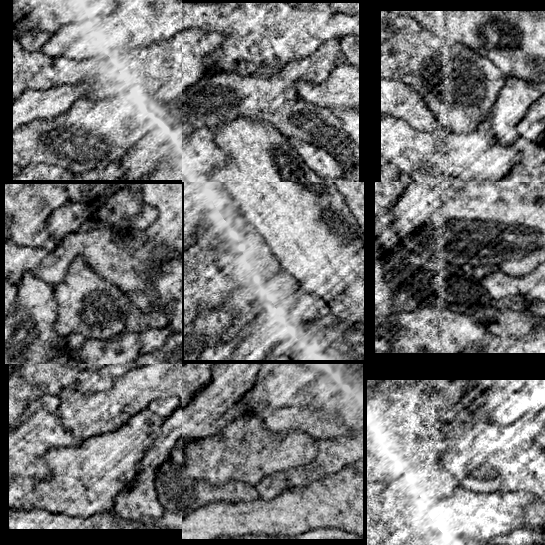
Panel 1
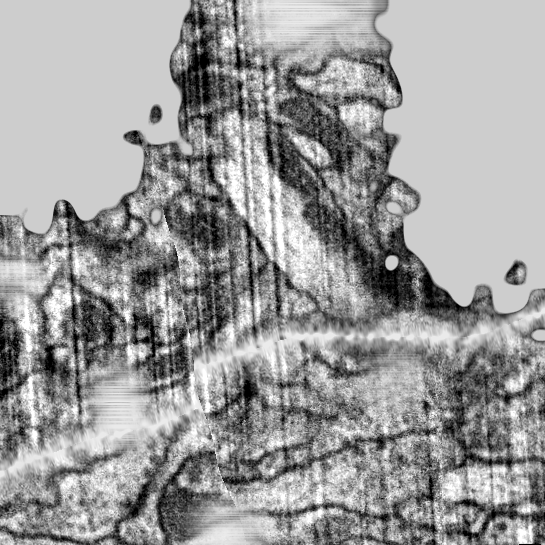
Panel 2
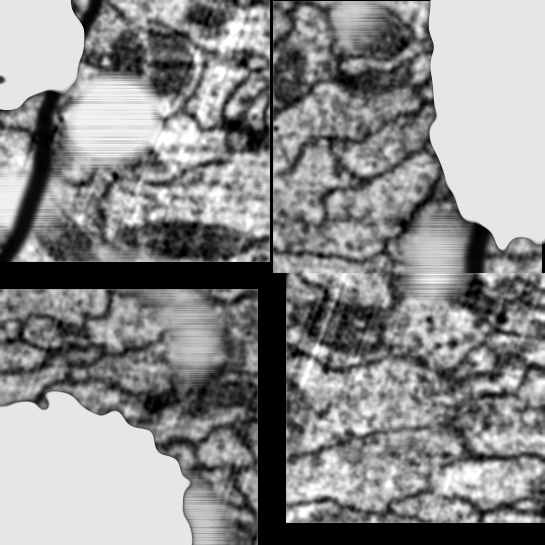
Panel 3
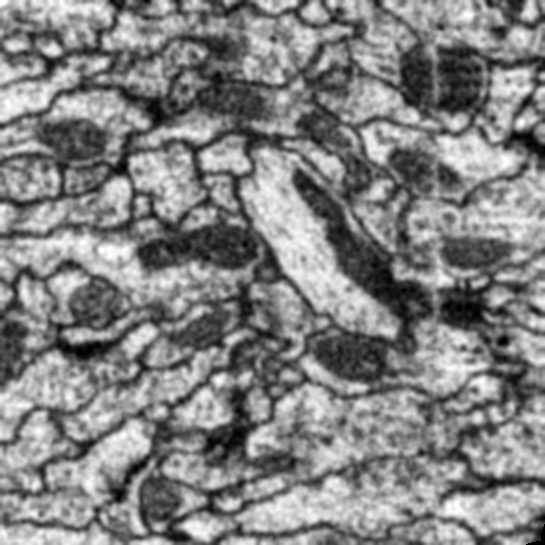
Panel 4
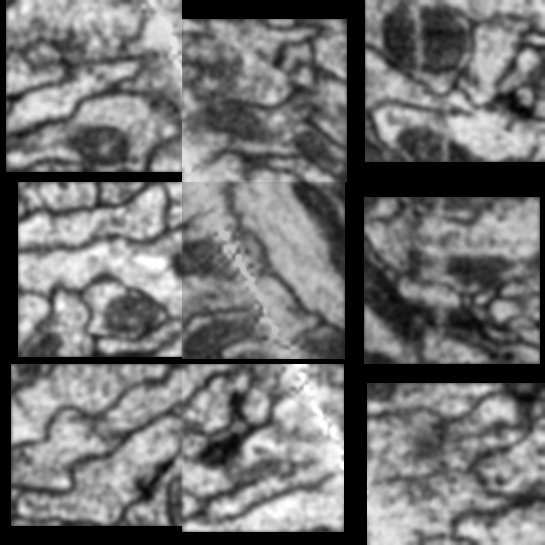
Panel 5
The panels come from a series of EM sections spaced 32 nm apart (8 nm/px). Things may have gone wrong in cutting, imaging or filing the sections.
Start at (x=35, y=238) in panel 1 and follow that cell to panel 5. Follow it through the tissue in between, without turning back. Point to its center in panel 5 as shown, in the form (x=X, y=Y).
(x=60, y=189)

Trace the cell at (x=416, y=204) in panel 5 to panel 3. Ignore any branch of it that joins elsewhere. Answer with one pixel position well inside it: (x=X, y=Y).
(x=154, y=150)

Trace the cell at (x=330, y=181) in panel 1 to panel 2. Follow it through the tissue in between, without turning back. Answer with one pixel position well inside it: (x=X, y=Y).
(x=356, y=199)

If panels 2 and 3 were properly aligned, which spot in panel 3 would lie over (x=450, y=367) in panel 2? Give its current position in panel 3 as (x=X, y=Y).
(x=442, y=363)

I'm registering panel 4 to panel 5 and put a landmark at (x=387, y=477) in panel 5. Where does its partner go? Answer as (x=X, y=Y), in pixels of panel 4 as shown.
(x=376, y=456)

